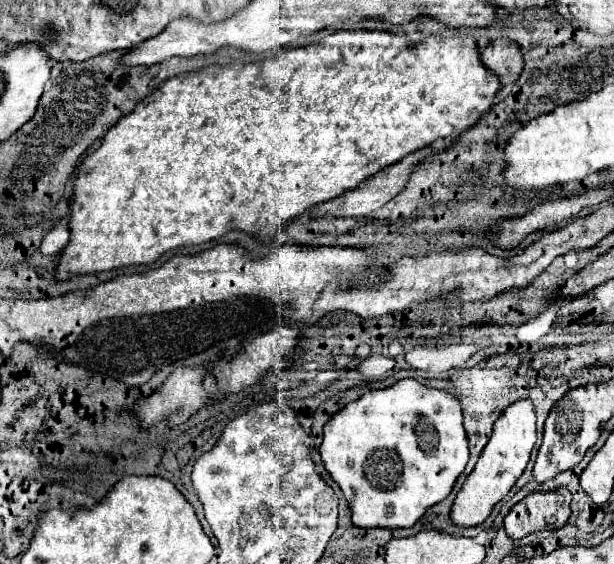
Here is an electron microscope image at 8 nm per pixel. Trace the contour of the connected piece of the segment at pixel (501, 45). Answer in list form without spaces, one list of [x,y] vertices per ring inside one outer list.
[[[494,40],[490,42],[484,52],[482,52],[482,62],[500,76],[502,80],[502,86],[506,84],[512,84],[518,80],[522,68],[524,68],[524,62],[522,62],[522,52],[520,52],[520,46],[516,42],[510,42],[510,40]]]

